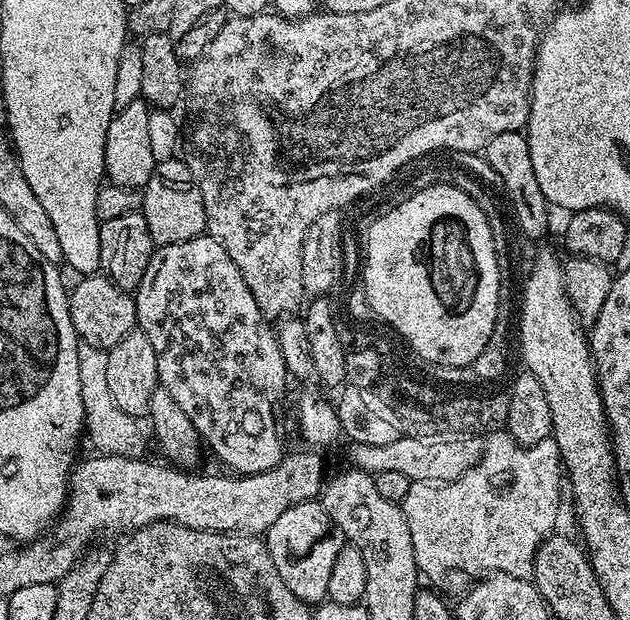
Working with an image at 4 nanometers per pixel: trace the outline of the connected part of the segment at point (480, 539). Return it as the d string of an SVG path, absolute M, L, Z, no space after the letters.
M507 429L492 432L484 439L482 457L462 477L439 485L410 485L402 510L406 525L410 525L417 572L440 579L451 571L465 571L471 577L501 571L531 580L536 551L555 528L560 483L562 487L555 439L521 447Z

